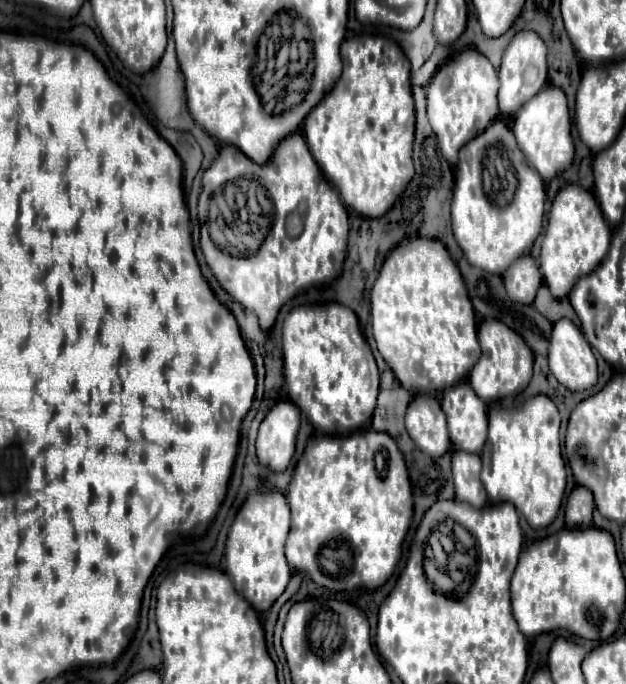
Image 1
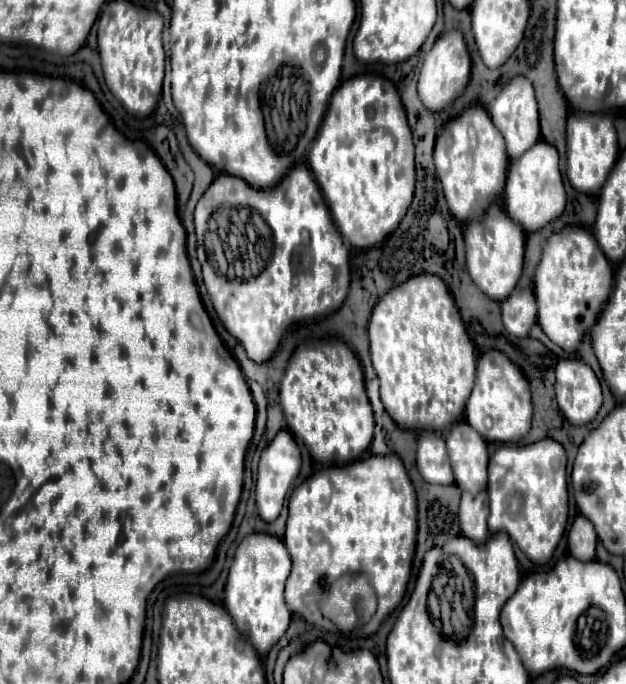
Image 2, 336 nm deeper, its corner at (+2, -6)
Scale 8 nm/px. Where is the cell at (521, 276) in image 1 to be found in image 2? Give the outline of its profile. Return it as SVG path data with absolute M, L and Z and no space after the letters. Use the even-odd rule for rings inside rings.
M515 289L513 295L509 295L501 303L503 311L503 325L511 335L527 337L529 329L537 321L537 303L533 299L531 289Z

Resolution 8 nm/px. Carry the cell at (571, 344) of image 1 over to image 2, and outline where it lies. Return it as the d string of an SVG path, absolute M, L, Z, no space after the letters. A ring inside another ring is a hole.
M561 359L555 367L555 395L561 413L573 425L589 423L601 403L601 383L583 359Z

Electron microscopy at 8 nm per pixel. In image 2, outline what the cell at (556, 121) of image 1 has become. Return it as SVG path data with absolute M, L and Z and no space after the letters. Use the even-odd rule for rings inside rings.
M539 139L529 151L525 151L521 157L511 159L509 169L507 169L507 183L505 183L505 211L509 217L521 227L531 233L547 225L551 219L563 213L565 209L565 187L563 187L563 177L559 171L559 151Z

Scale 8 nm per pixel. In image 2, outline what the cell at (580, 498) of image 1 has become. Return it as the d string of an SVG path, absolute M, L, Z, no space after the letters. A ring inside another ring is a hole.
M577 515L569 529L567 543L569 543L569 551L573 557L577 557L581 561L595 559L597 533L593 529L593 523L589 523L589 519L585 519L583 515Z

